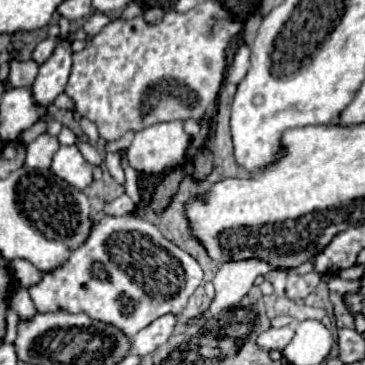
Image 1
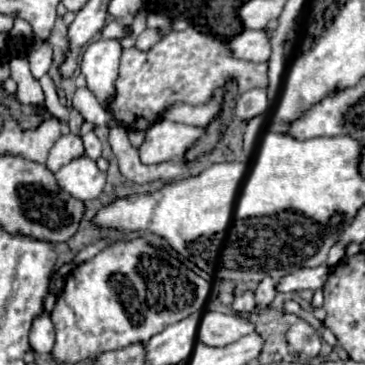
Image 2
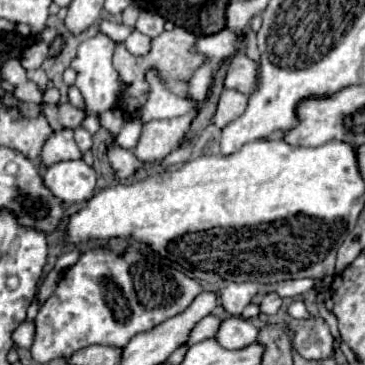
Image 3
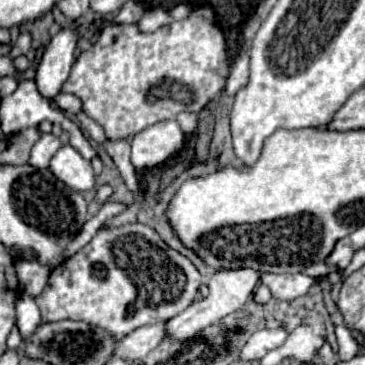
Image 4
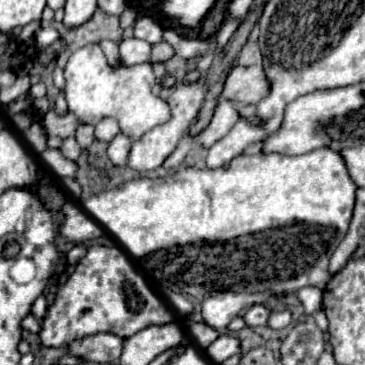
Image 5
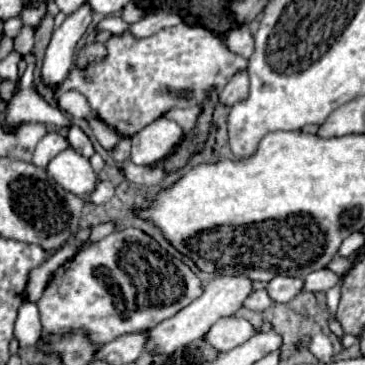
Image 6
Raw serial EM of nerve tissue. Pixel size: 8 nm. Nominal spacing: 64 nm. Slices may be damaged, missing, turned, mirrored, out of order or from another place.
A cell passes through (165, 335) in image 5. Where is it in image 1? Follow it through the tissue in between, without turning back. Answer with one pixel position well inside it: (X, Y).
(235, 278)

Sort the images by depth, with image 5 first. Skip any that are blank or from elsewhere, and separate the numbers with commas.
5, 3, 2, 6, 4, 1

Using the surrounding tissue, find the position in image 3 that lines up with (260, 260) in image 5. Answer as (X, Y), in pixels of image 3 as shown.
(270, 251)

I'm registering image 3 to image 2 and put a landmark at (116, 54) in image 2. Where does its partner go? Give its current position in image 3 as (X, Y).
(107, 52)

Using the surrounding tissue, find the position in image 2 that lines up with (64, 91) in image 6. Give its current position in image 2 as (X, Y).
(75, 94)

